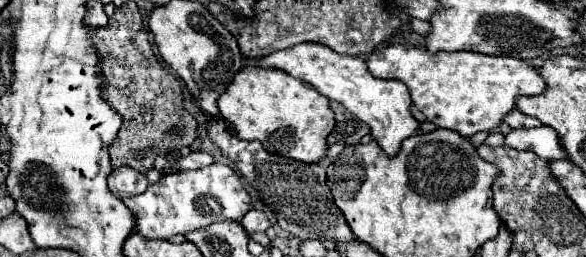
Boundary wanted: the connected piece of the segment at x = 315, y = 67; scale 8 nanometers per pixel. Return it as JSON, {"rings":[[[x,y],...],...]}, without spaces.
{"rings":[[[301,42],[297,46],[277,50],[269,56],[261,56],[259,64],[263,68],[279,68],[295,76],[297,80],[313,84],[329,100],[343,104],[347,110],[351,110],[351,114],[355,114],[359,120],[369,124],[373,140],[379,142],[385,154],[395,156],[401,148],[401,142],[407,136],[413,136],[419,128],[417,120],[409,112],[411,96],[407,92],[407,86],[399,80],[383,80],[371,76],[361,56],[341,56],[323,44]]]}

